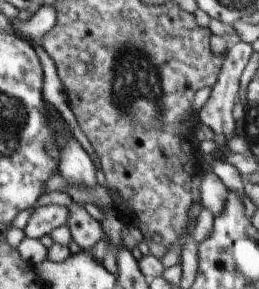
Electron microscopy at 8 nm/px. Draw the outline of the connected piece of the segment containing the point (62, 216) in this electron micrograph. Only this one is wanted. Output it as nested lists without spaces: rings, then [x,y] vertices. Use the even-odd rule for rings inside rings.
[[[48,204],[35,208],[27,221],[22,235],[34,239],[40,239],[59,226],[67,224],[70,211],[68,207],[56,204]]]

